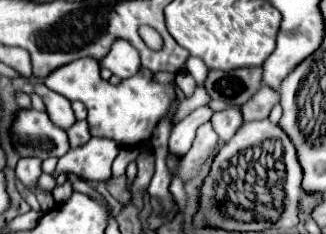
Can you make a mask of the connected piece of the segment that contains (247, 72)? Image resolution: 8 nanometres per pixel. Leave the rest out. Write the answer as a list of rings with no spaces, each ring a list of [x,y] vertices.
[[[238,68],[232,72],[208,70],[204,88],[212,100],[242,106],[262,86],[262,68]]]

